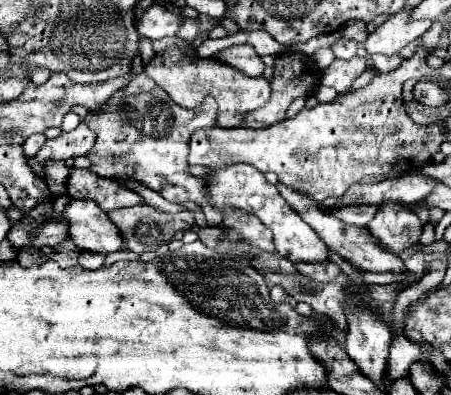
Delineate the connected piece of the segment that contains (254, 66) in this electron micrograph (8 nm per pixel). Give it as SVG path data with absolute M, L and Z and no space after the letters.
M235 45L235 47L215 53L213 57L233 69L239 69L245 75L251 75L251 77L263 75L261 57L255 53L255 49L251 45Z

